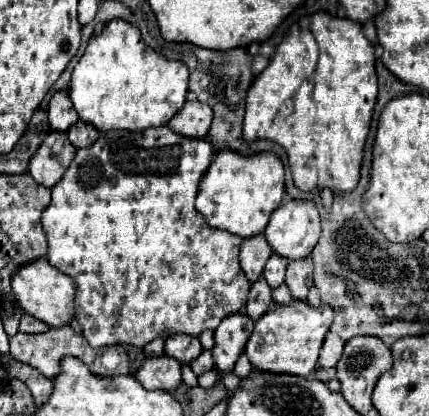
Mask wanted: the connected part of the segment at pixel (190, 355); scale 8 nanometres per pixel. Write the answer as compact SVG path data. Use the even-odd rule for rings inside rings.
M172 335L166 341L166 349L164 349L164 355L180 361L182 365L190 365L200 353L202 353L202 345L198 337L190 337L190 335Z

